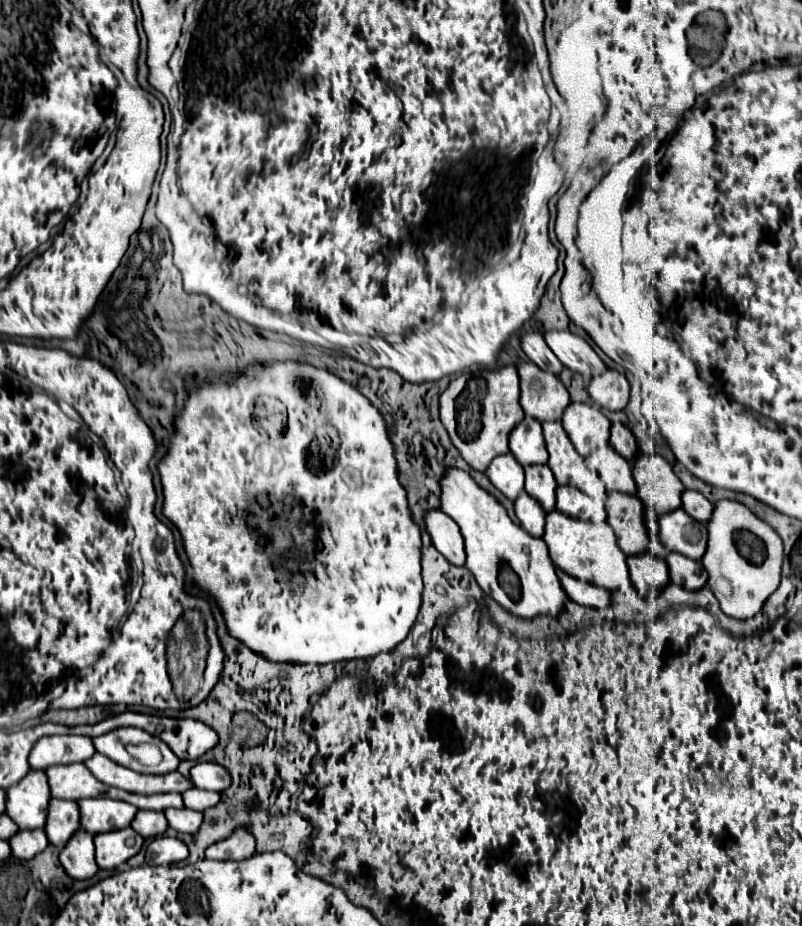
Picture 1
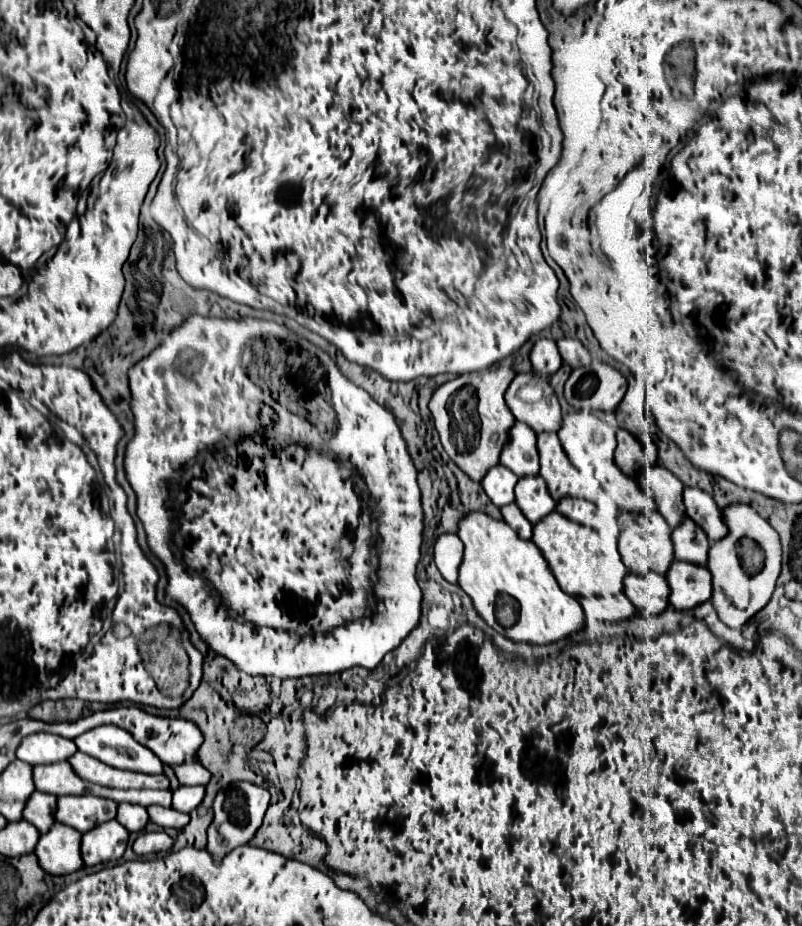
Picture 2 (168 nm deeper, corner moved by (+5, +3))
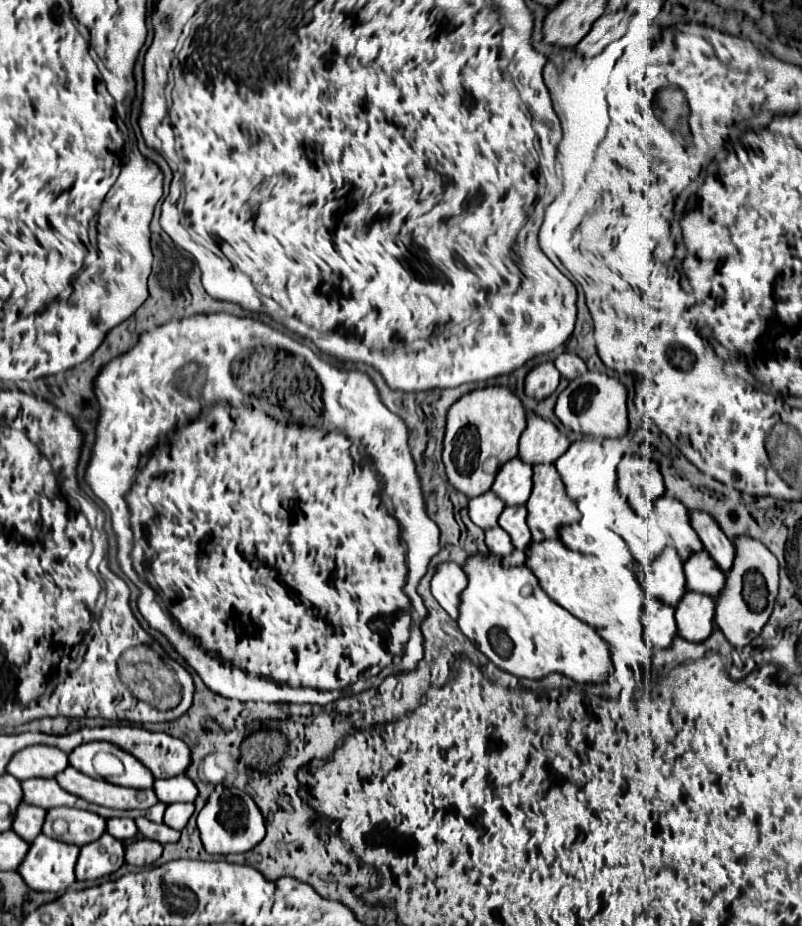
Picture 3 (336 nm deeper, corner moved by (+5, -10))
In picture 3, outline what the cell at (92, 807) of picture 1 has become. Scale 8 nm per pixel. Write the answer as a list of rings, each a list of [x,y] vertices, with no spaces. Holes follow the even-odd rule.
[[[54,807],[46,813],[42,833],[48,837],[54,837],[54,839],[60,839],[64,843],[72,843],[72,845],[82,847],[82,845],[98,839],[106,831],[104,821],[106,819],[102,819],[90,811],[80,811],[80,809],[72,809],[72,807]],[[56,817],[62,817],[68,823],[68,831],[64,835],[56,835],[52,831],[52,821]]]

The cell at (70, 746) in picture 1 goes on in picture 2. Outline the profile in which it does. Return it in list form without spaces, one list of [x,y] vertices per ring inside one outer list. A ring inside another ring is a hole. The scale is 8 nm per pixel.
[[[30,734],[22,740],[22,744],[16,750],[16,758],[36,766],[36,764],[51,764],[68,760],[76,752],[74,740],[56,736],[56,734]]]

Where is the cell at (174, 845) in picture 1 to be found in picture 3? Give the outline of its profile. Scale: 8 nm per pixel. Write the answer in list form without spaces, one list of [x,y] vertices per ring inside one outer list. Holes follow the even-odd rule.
[[[140,839],[140,841],[126,845],[124,853],[126,853],[124,855],[126,863],[136,865],[136,867],[144,867],[144,865],[152,865],[156,859],[160,859],[162,845],[152,839]]]

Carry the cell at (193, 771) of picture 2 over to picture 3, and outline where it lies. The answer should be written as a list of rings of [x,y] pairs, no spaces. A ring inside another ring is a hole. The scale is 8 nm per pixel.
[[[178,775],[178,777],[154,781],[154,793],[158,801],[162,801],[164,805],[170,805],[178,801],[194,801],[198,795],[198,789],[190,779],[186,779],[184,775]]]

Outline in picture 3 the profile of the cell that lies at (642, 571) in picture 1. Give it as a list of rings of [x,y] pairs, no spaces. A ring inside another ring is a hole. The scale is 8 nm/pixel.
[[[654,597],[646,599],[642,623],[644,623],[646,641],[654,649],[668,649],[674,637],[678,635],[674,609],[670,609],[668,605],[662,605],[662,601],[654,601]]]

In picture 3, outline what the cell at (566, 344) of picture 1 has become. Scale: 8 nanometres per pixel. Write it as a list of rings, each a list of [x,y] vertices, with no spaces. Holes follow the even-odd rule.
[[[560,353],[560,355],[554,359],[554,365],[556,365],[556,369],[560,371],[560,375],[562,375],[564,379],[568,379],[568,381],[572,381],[572,379],[580,377],[582,373],[586,373],[584,361],[582,361],[578,355],[574,355],[574,353]]]

